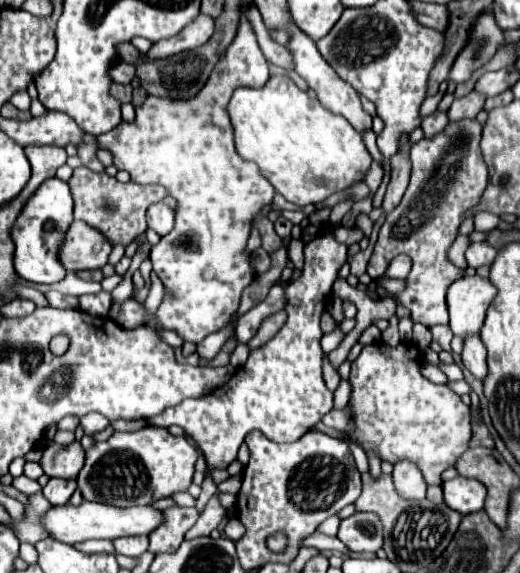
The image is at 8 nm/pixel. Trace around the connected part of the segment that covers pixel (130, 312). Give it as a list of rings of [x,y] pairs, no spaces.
[[[129,298],[122,303],[121,314],[117,318],[117,324],[121,324],[123,328],[131,330],[131,328],[137,328],[137,326],[143,326],[147,323],[147,312],[143,307],[136,305],[136,300]]]

